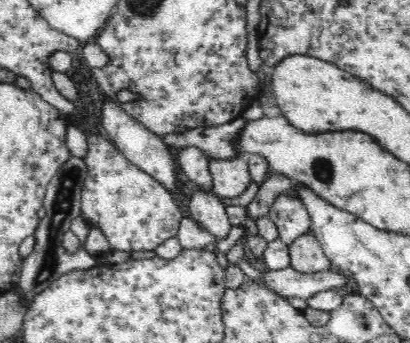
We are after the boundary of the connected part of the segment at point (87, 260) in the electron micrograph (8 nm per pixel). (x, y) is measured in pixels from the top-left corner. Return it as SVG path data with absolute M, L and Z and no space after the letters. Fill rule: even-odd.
M70 156L58 170L56 174L52 176L52 180L46 184L46 192L44 192L44 214L45 217L40 218L41 222L38 226L35 238L35 248L32 254L27 258L22 258L21 274L19 276L19 288L20 293L24 295L24 305L26 308L31 304L31 301L44 291L44 288L48 288L54 282L58 280L58 276L67 274L68 272L73 272L74 270L89 270L94 266L98 265L98 259L92 257L90 254L80 253L70 253L63 248L63 237L64 234L69 230L72 220L78 218L81 214L80 208L80 192L84 186L84 180L87 177L87 166L82 158L76 156Z

